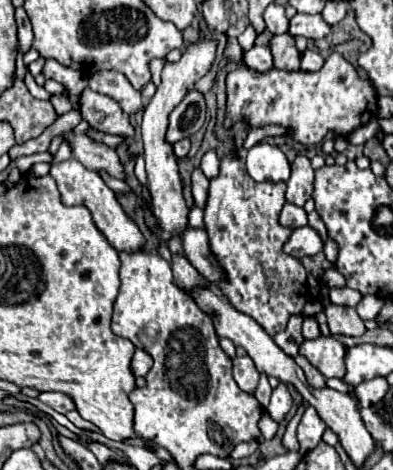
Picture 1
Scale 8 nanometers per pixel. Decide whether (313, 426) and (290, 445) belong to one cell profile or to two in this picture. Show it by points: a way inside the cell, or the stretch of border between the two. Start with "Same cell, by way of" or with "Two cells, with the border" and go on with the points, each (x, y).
Two cells, with the border (299, 452), (300, 443), (296, 436), (296, 430), (299, 426), (302, 417), (302, 412), (304, 412), (305, 406)

